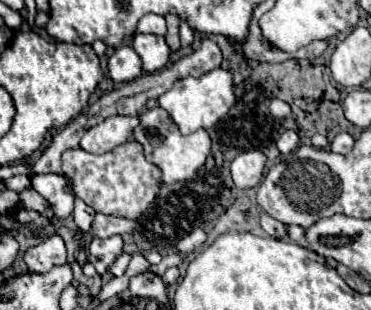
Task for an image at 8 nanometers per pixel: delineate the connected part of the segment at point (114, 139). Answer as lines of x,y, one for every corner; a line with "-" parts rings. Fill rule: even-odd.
111,116
85,132
85,136
81,138
81,148
91,154
105,154
131,138
139,122
139,116

